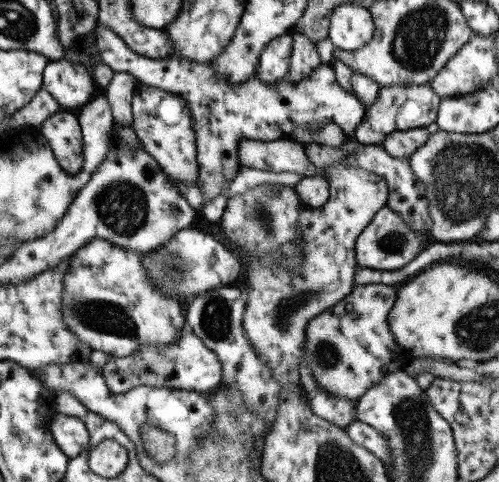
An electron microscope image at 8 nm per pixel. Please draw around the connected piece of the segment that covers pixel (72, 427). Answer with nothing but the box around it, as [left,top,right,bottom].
[50,414,89,459]

